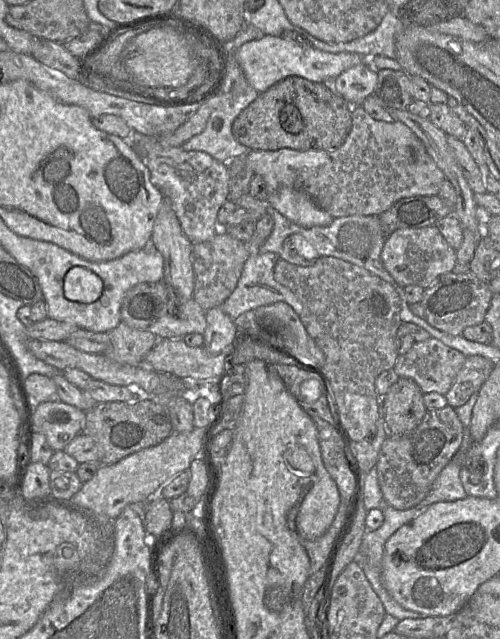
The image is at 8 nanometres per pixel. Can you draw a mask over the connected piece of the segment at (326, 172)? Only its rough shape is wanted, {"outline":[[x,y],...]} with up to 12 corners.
{"outline":[[352,107],[335,150],[252,150],[265,181],[334,218],[437,195],[443,171],[396,120]]}

